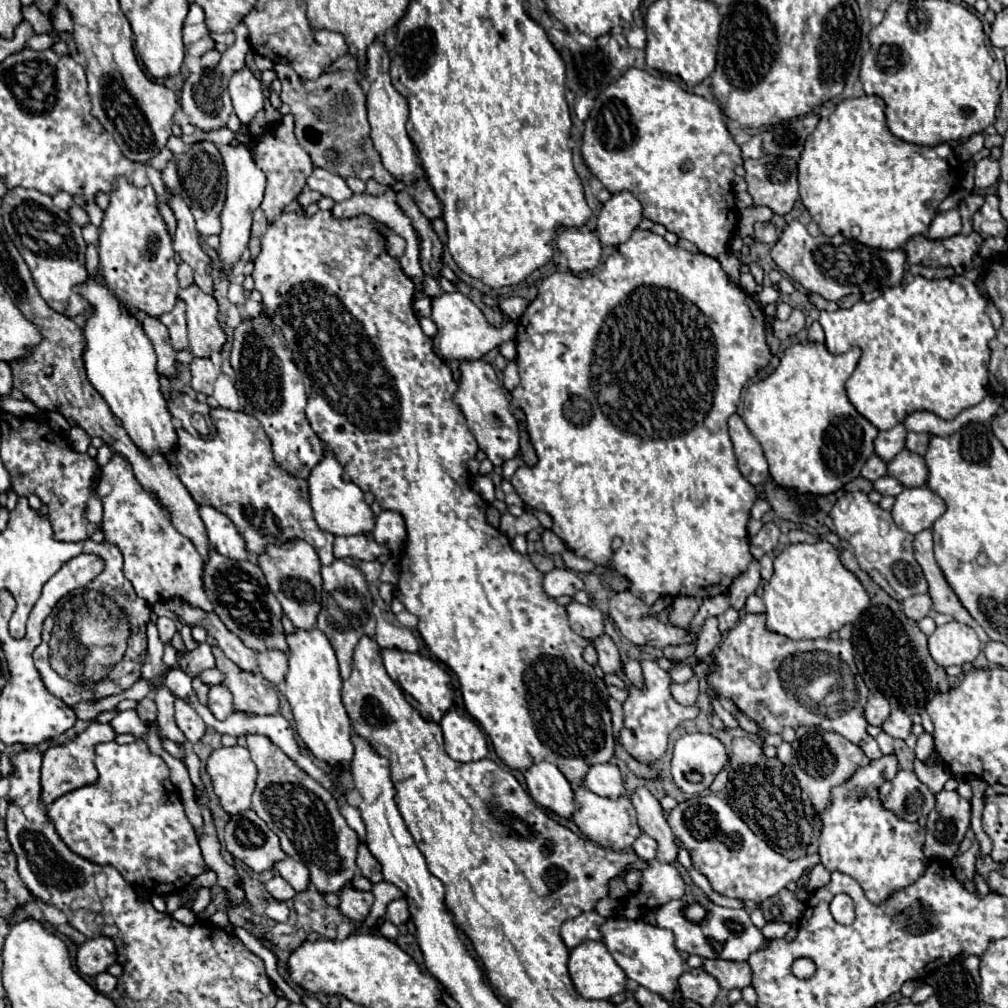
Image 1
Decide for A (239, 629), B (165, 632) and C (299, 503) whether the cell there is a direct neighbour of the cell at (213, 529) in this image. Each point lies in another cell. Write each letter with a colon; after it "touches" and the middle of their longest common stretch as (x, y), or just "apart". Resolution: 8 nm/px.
A: touches (230, 558)
B: apart
C: touches (231, 522)

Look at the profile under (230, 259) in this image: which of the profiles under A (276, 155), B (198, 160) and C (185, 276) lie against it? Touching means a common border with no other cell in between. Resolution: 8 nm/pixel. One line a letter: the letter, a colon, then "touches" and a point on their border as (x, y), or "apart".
A: touches (261, 201)
B: touches (225, 189)
C: apart

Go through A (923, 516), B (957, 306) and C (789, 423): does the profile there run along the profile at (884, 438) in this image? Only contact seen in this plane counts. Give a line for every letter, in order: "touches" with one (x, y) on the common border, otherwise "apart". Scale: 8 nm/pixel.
A: apart
B: touches (891, 427)
C: touches (873, 442)

